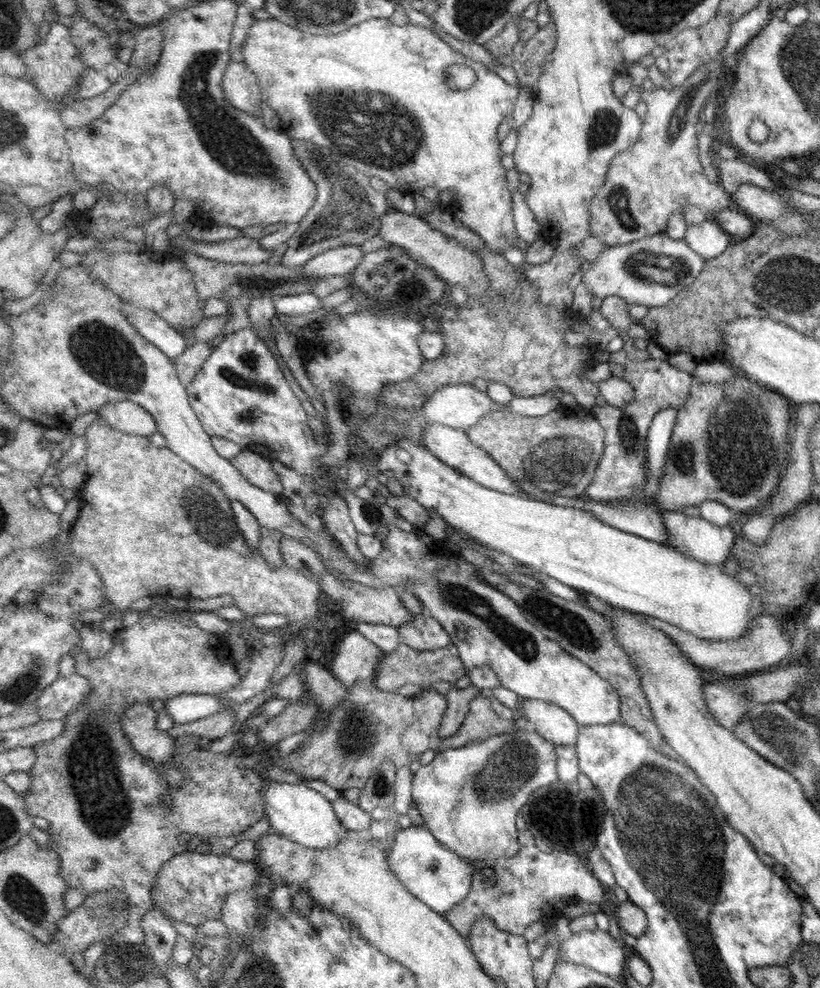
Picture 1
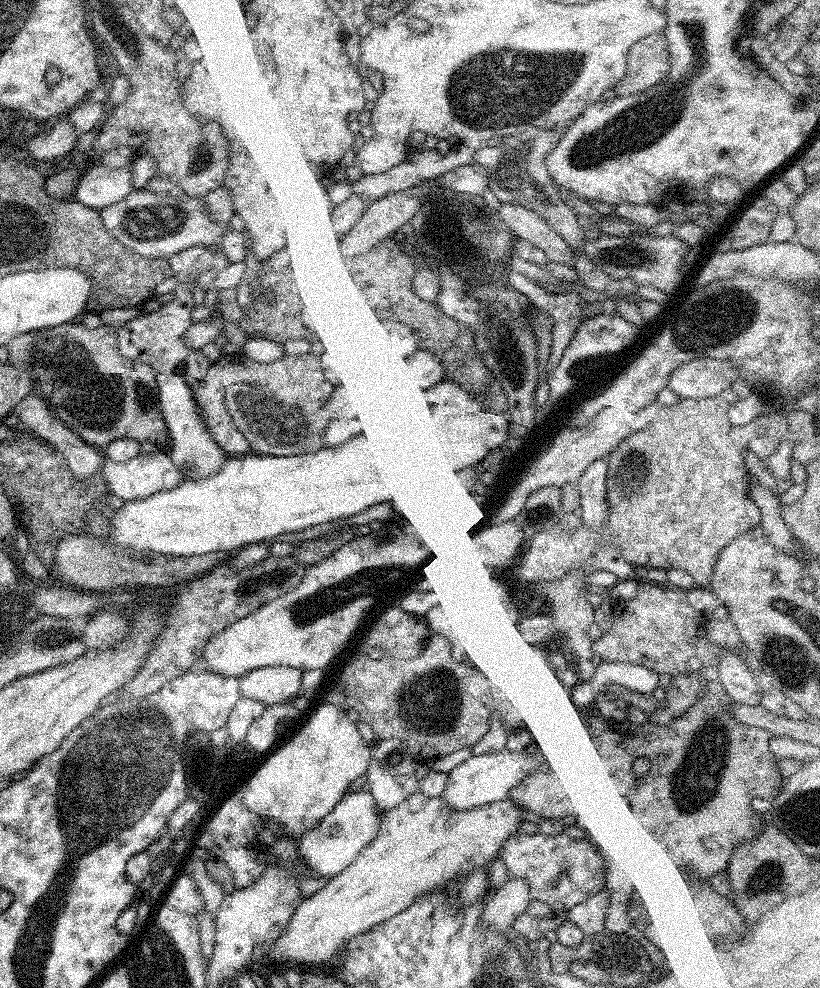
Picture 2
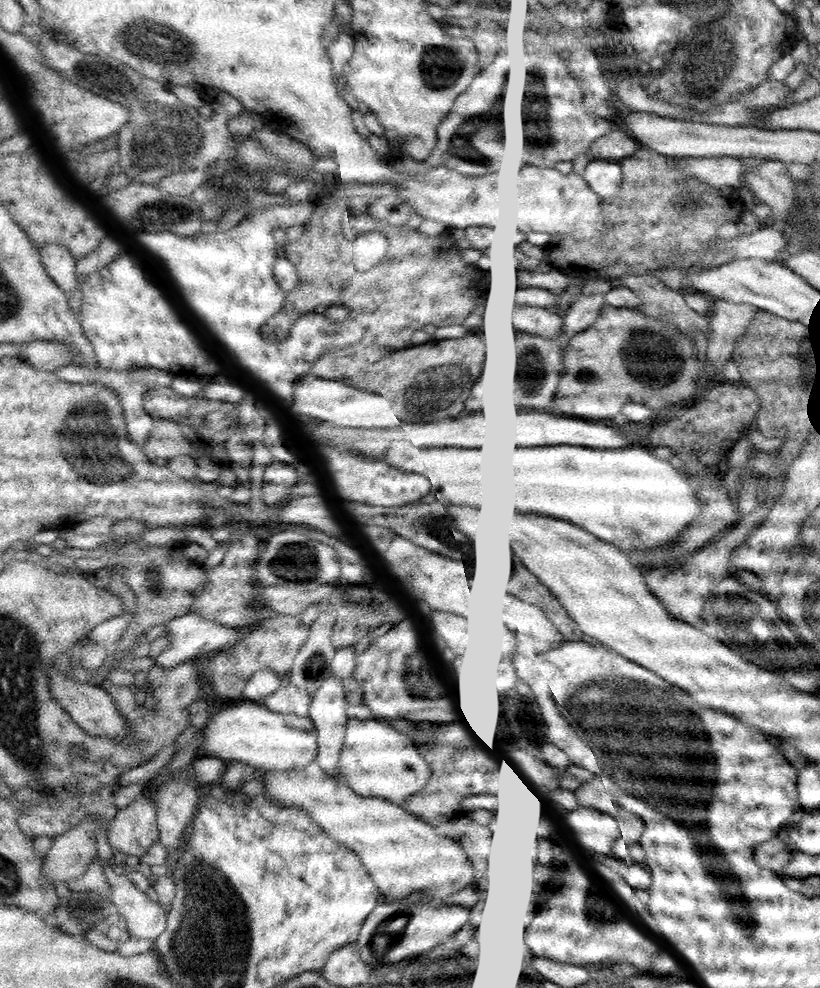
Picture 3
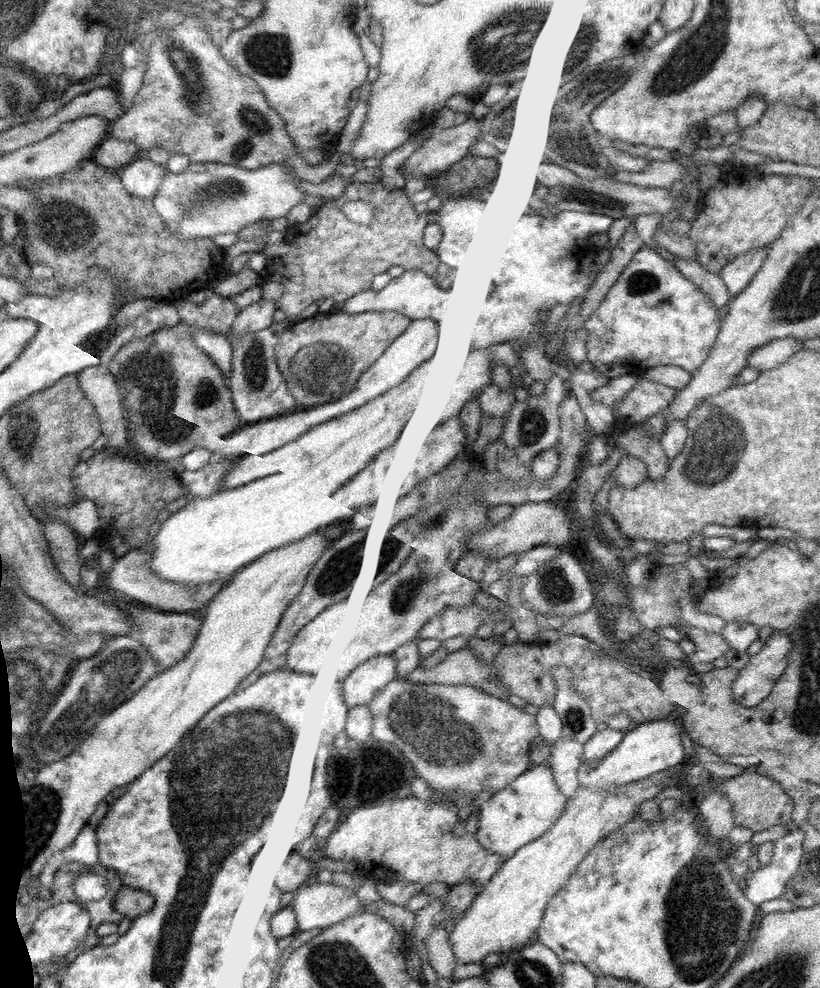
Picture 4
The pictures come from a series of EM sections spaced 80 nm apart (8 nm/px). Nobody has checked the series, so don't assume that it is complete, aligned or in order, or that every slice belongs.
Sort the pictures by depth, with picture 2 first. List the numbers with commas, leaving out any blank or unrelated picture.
2, 1, 4, 3

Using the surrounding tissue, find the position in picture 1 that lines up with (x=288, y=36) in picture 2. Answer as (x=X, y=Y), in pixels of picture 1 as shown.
(x=589, y=103)

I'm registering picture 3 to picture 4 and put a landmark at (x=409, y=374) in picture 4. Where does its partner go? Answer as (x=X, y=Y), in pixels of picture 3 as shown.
(x=327, y=418)

